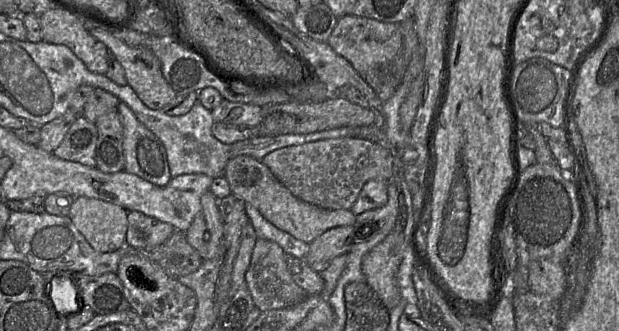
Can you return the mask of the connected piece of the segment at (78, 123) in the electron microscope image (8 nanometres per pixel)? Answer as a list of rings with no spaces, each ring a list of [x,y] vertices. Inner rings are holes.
[[[79,115],[53,154],[63,160],[96,167],[98,131],[92,122]]]

